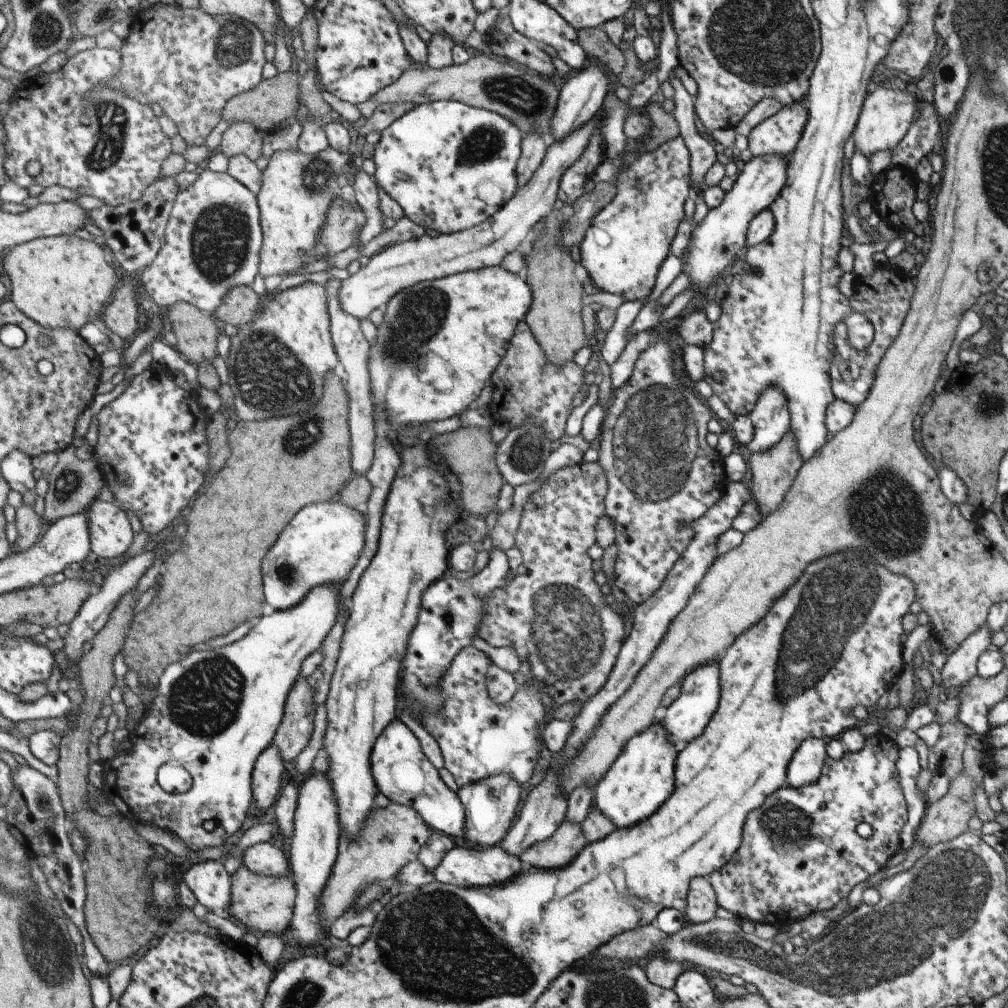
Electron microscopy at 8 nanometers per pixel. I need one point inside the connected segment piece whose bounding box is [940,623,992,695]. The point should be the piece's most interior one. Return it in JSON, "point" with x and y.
{"point":[960,665]}

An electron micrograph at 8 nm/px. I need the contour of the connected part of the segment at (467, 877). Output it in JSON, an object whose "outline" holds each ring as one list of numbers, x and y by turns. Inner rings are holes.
{"outline":[[501,844,484,849,455,847,447,853,442,863,434,870,437,881,460,887,501,884,515,878,521,872,523,872,522,860,505,851]]}

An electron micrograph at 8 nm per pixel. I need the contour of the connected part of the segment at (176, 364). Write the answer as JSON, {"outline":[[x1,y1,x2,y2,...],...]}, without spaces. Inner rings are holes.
{"outline":[[158,339,151,343,149,352,153,358,153,364,166,366,172,372,180,370,187,376,188,380,192,381,191,390,196,391,198,389,197,376,199,376,199,370,197,370,197,365,187,362,183,354,181,354,177,348]]}

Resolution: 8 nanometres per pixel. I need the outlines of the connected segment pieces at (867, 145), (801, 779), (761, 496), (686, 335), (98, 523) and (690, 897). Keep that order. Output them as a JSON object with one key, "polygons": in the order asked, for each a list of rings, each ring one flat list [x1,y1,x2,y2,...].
{"polygons":[[[878,87,873,92,866,93,854,126,854,148,859,149,866,158,872,152,895,148,896,144,903,138,904,132,907,132,909,125,915,120,918,102,917,97,902,89]],[[807,737,793,752,786,770,789,786,799,788,814,783,827,757,822,739]],[[787,429,773,446,751,453,747,464,749,464,749,472,751,472,751,489,749,492,759,507,763,520,782,502,785,492,791,486,797,471,803,464,800,454,796,450,796,438,792,430]],[[693,310,687,315,678,316,676,319,679,319,679,322,673,327,673,331,685,344,702,348,712,340,711,323,703,311]],[[97,500,89,511,92,550,100,558,117,558,135,540,131,520,115,501]],[[706,877,691,880,686,892,684,922,702,923,712,919,716,908,716,896]]]}

